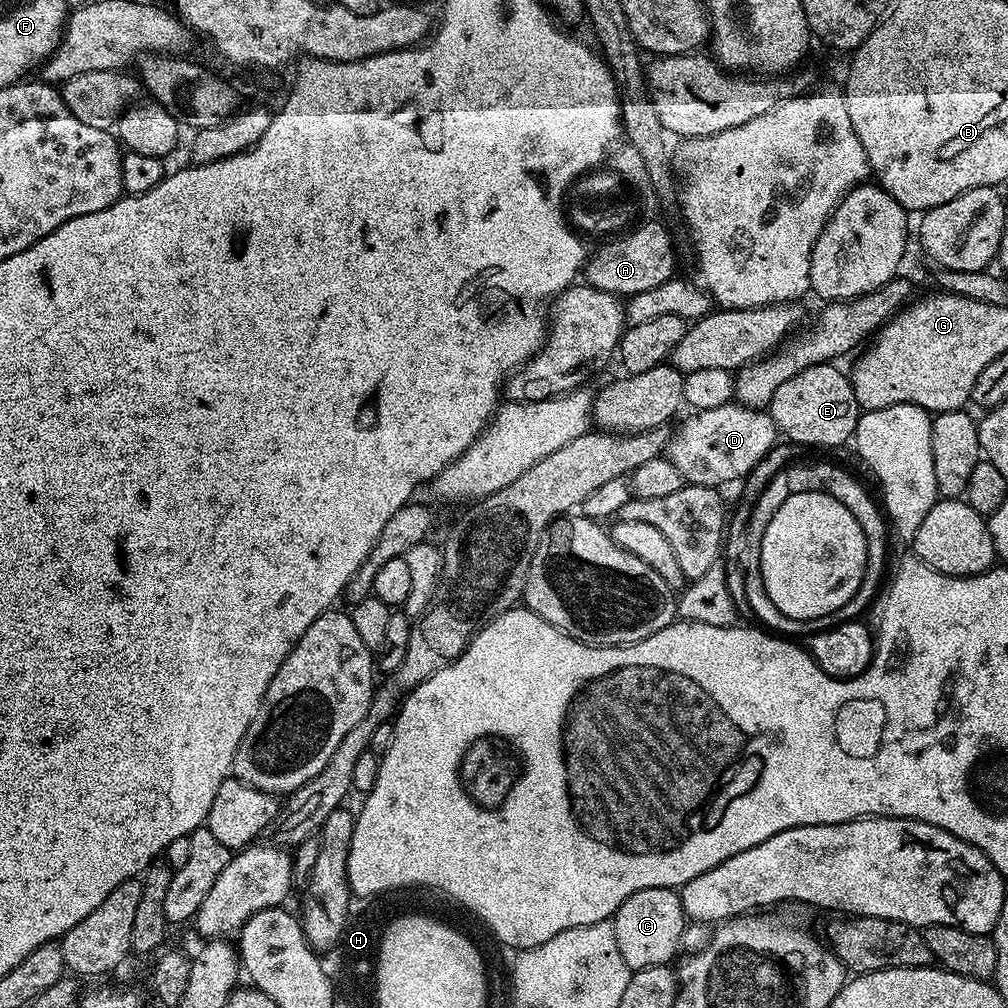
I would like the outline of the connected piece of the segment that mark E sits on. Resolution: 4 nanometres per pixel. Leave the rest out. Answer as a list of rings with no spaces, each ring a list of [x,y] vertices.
[[[832,362],[810,366],[794,374],[794,378],[786,378],[786,382],[774,390],[766,411],[777,429],[794,443],[809,444],[812,448],[836,448],[855,437],[862,409],[856,401],[851,379],[845,373],[843,376],[836,366]]]

